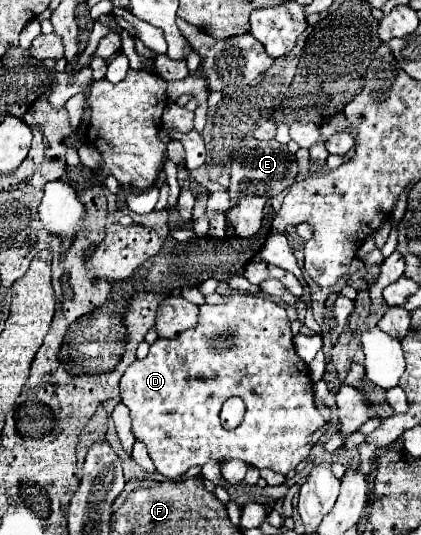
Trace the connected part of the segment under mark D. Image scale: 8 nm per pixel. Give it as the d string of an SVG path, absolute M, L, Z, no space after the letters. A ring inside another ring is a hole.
M236 292L236 294L228 294L224 296L224 302L220 304L202 304L200 306L200 314L198 314L198 324L194 328L188 328L184 332L178 332L178 336L174 338L158 338L152 346L150 352L144 360L136 360L134 364L130 364L130 368L124 372L122 380L120 380L120 398L122 404L126 404L130 408L130 420L132 420L132 434L136 440L144 442L148 448L148 454L152 458L152 462L156 464L156 472L160 472L162 476L166 476L168 480L176 480L178 476L182 476L188 468L192 466L204 466L208 460L216 460L216 462L226 462L226 460L242 460L248 466L254 466L258 470L262 468L270 468L278 474L288 474L290 470L294 470L304 458L308 458L310 450L312 450L312 440L310 436L320 430L326 420L320 414L320 410L314 406L314 388L312 388L312 380L310 380L310 372L308 366L300 360L300 356L294 350L294 342L292 342L292 330L290 330L290 320L286 316L286 308L266 300L262 296L254 296L254 294L244 294L244 292ZM230 396L240 396L246 404L246 412L244 412L244 420L236 430L226 430L220 424L220 408L226 402L226 398Z

